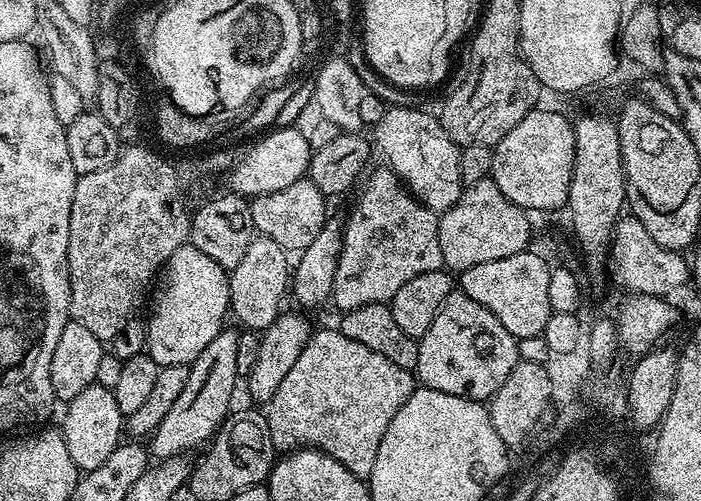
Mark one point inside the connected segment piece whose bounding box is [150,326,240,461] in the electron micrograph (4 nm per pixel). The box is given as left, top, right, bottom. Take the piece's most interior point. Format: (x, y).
(197, 414)

